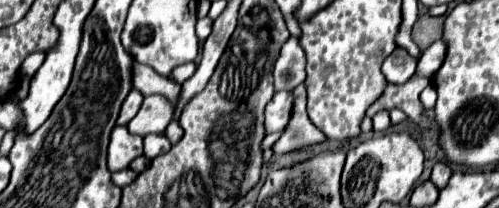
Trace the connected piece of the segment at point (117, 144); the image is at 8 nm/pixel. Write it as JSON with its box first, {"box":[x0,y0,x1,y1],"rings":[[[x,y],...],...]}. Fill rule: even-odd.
{"box":[108,127,142,173],"rings":[[[116,127],[112,131],[108,147],[108,169],[112,173],[128,169],[130,163],[140,155],[142,155],[142,139],[130,135],[126,127]]]}

